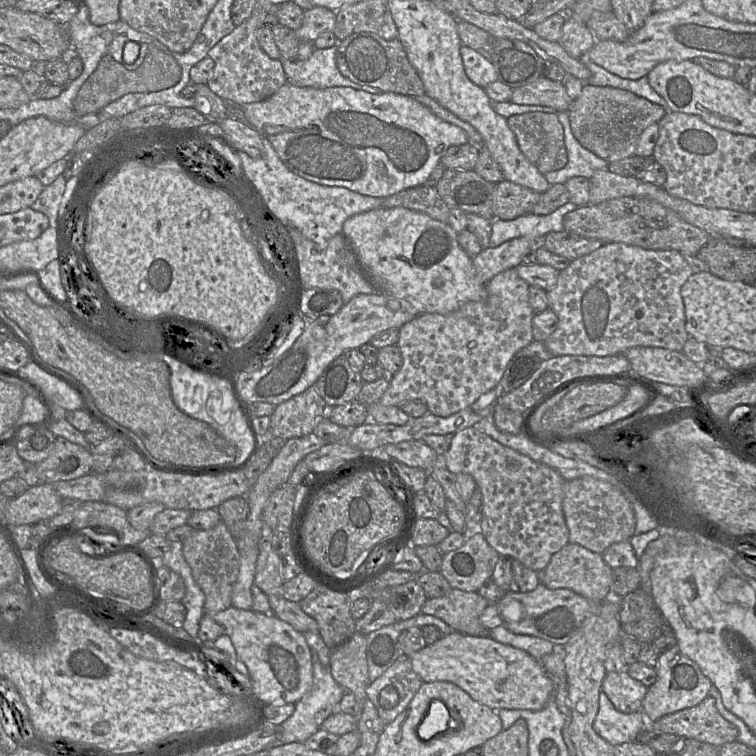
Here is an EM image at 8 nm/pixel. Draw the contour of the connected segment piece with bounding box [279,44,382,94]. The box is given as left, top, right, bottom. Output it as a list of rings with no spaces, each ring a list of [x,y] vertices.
[[[337,44],[325,49],[315,48],[305,60],[290,61],[282,57],[279,60],[282,62],[287,82],[298,87],[351,87],[371,94],[382,92],[376,87],[361,85],[344,77],[336,66],[336,53]]]

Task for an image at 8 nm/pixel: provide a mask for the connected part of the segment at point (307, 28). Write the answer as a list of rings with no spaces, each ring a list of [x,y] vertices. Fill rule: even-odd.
[[[313,6],[304,10],[302,24],[294,31],[299,42],[314,42],[321,33],[333,31],[335,24],[336,14],[333,10],[327,7]]]

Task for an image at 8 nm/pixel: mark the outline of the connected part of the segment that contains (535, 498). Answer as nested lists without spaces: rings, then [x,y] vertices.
[[[473,426],[454,434],[449,449],[442,456],[442,464],[453,474],[467,473],[474,478],[483,496],[478,530],[501,556],[514,557],[538,572],[546,568],[554,553],[569,543],[569,529],[562,509],[566,480],[555,469],[502,445]]]

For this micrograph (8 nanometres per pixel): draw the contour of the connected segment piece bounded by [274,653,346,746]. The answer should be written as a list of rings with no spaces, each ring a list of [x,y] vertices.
[[[311,653],[313,667],[313,684],[311,689],[295,703],[293,714],[282,724],[277,726],[275,746],[300,742],[303,743],[321,726],[323,721],[331,714],[337,712],[339,702],[346,693],[346,689],[337,684],[330,673],[330,665],[324,666],[318,657]]]

